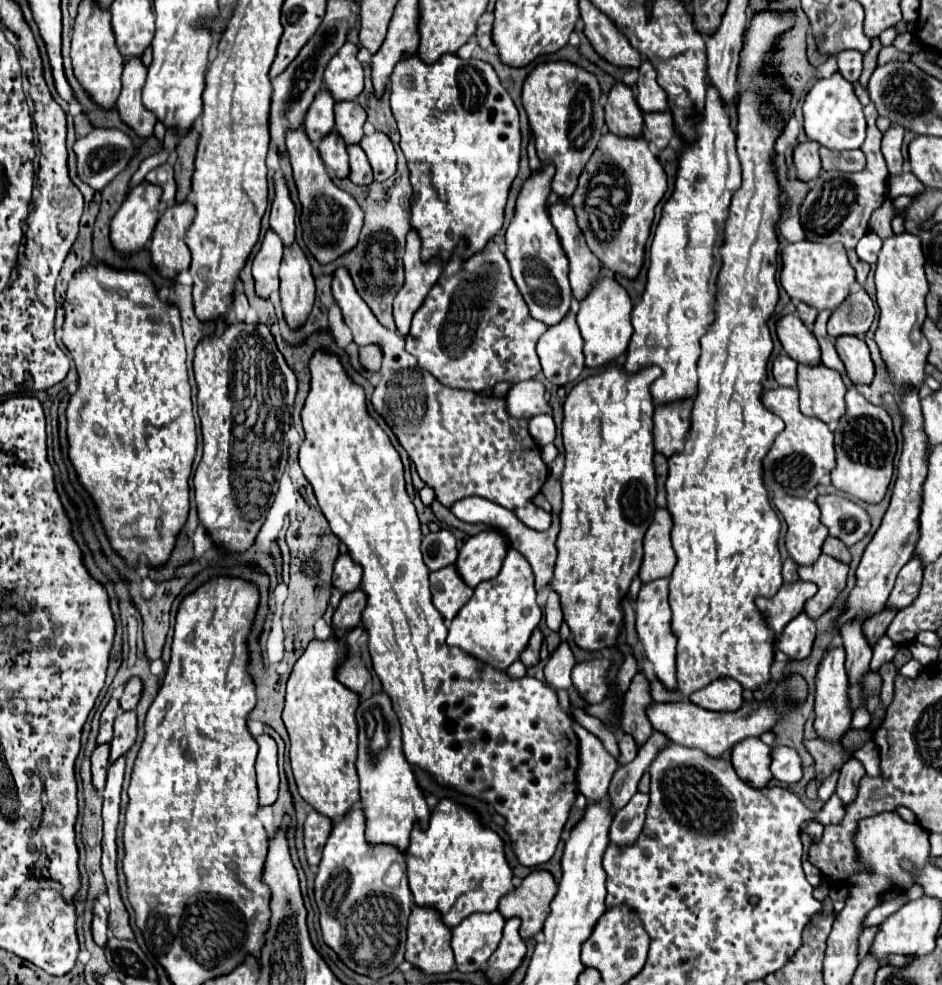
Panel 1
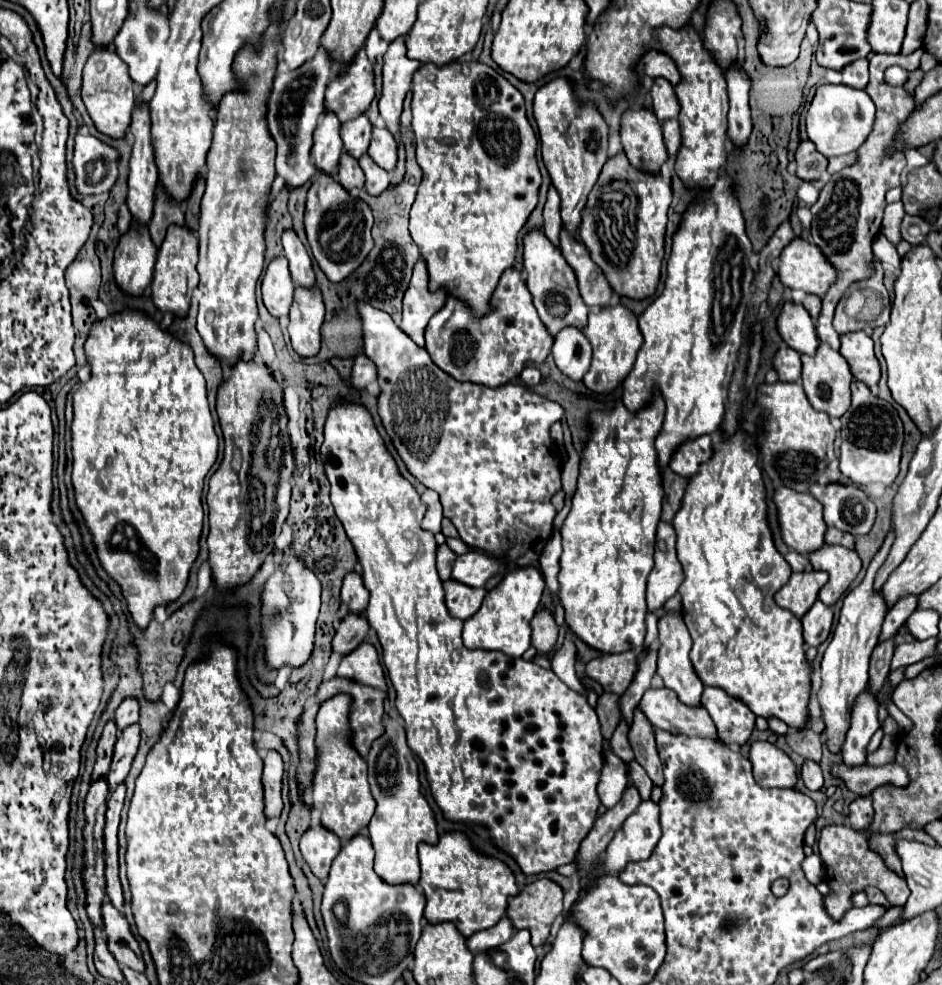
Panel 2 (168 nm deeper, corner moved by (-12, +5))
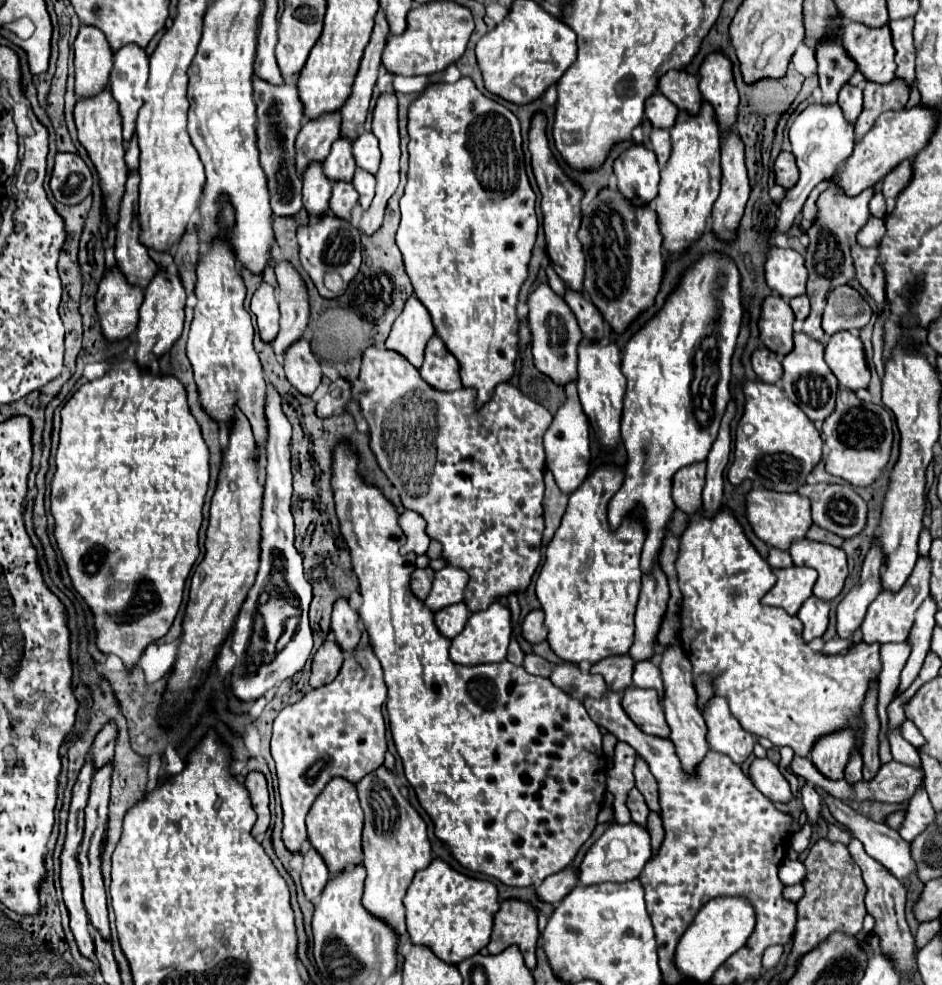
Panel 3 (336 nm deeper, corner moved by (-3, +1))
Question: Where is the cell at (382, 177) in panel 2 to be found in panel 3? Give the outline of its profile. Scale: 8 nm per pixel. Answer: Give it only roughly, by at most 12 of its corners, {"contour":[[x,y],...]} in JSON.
{"contour":[[357,169],[353,187],[367,211],[375,195],[375,177]]}

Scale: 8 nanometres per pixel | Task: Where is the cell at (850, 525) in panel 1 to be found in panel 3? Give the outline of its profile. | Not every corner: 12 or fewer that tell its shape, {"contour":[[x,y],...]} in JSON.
{"contour":[[849,483],[799,489],[813,523],[843,537],[863,531],[867,503]]}

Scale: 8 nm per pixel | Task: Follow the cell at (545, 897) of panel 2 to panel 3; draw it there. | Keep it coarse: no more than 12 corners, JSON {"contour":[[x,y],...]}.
{"contour":[[503,901],[495,913],[487,951],[517,945],[533,969],[537,911],[523,901]]}

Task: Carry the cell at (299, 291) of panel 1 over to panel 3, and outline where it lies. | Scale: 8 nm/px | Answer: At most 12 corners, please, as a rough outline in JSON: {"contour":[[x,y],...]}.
{"contour":[[297,341],[285,357],[287,381],[311,397],[323,371],[309,343]]}

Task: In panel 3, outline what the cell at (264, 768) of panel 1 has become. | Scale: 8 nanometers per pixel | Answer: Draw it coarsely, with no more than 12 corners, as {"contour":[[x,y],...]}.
{"contour":[[263,773],[245,777],[251,805],[257,813],[253,837],[269,827],[269,791]]}

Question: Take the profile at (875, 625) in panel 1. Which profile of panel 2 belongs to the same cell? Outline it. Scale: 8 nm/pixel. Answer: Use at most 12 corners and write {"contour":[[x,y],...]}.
{"contour":[[894,637],[874,647],[870,689],[878,693],[890,673]]}

